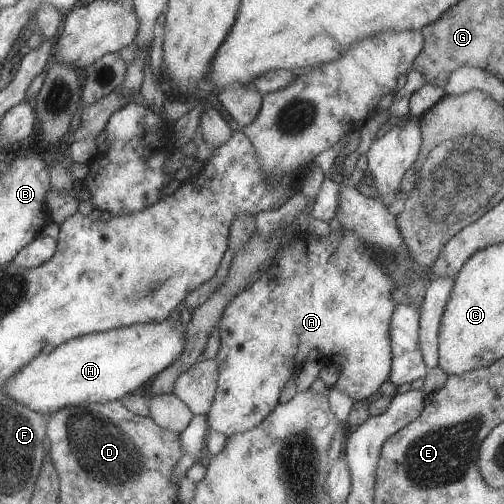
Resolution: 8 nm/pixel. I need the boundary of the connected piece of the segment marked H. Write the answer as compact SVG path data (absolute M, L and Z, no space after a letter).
M165 319L73 338L55 347L51 353L41 352L9 378L4 390L31 410L48 415L69 406L121 400L177 360L185 342L183 330L184 325L175 326Z

